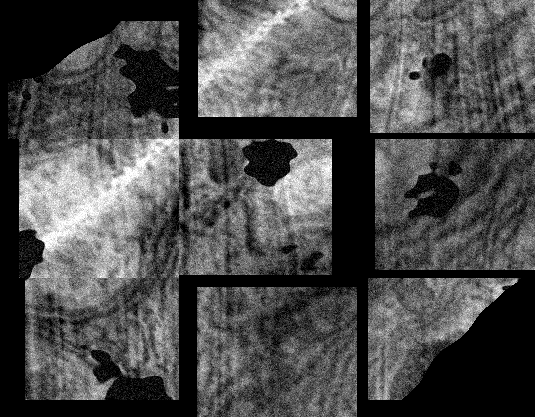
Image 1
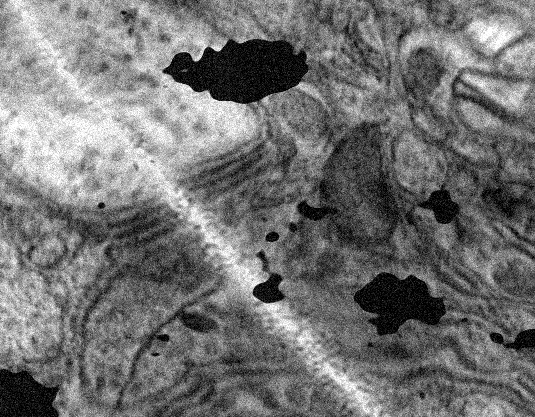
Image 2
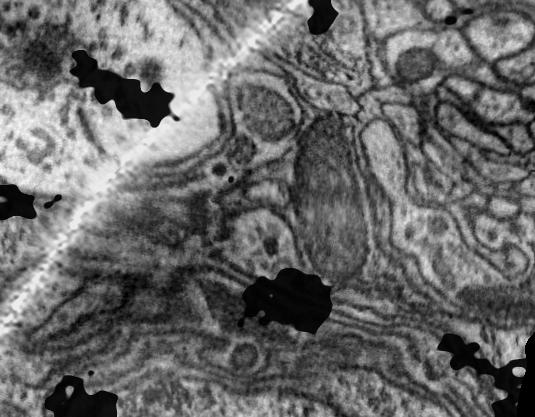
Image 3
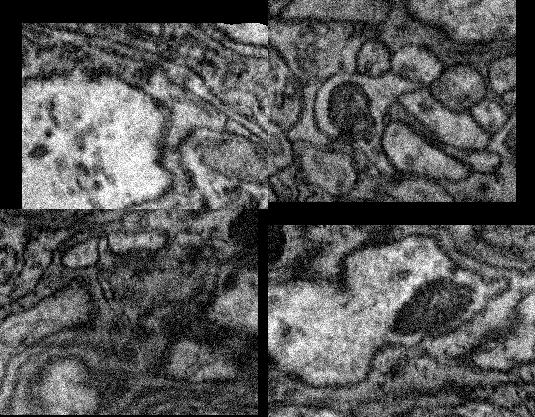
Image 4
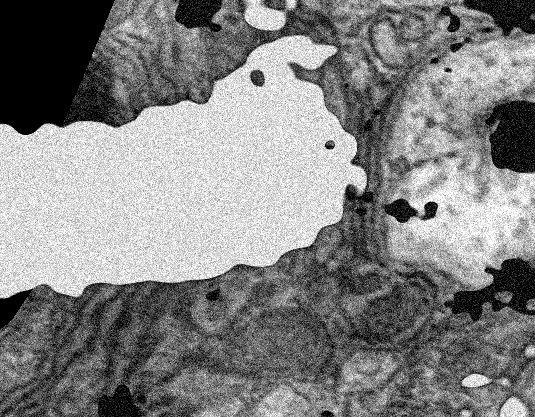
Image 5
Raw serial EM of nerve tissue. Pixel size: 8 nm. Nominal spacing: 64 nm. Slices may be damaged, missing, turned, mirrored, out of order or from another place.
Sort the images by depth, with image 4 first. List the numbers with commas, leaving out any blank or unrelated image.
4, 1, 5, 2, 3

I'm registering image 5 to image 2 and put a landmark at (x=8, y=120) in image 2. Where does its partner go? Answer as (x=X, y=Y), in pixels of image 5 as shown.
(x=511, y=56)

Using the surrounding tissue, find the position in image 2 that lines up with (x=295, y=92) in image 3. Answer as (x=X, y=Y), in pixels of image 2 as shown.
(x=332, y=97)

